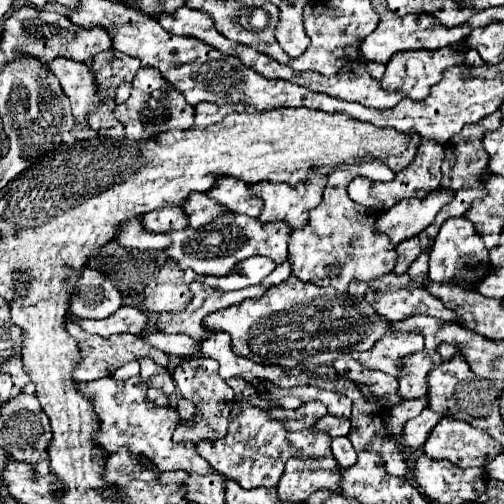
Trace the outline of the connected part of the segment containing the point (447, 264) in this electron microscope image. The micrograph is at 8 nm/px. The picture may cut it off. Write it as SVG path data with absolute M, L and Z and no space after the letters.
M452 217L440 227L440 233L434 239L434 247L430 253L430 279L438 283L446 281L474 281L480 277L486 277L490 273L490 255L488 249L482 245L482 237L476 233L474 225L466 217Z

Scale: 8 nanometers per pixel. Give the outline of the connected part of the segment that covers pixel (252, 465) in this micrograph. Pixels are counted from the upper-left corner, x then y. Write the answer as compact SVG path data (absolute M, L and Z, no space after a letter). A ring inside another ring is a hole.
M238 403L230 411L228 435L218 441L200 441L196 445L198 453L222 475L234 479L242 489L254 487L276 487L284 465L290 457L328 457L332 455L330 437L324 431L302 429L288 431L282 419L270 417L264 409L250 403Z

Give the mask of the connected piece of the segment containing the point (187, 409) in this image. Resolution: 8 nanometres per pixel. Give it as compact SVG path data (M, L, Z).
M180 399L180 401L176 403L176 411L178 411L179 418L182 419L182 421L186 421L188 425L190 425L190 421L194 421L194 415L196 415L194 409L196 409L194 403L188 401L188 399Z

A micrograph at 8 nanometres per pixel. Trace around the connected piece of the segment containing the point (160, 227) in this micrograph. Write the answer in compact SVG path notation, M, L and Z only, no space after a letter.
M162 207L154 209L154 213L146 213L146 217L142 217L142 223L154 233L166 233L188 227L188 217L182 207Z

